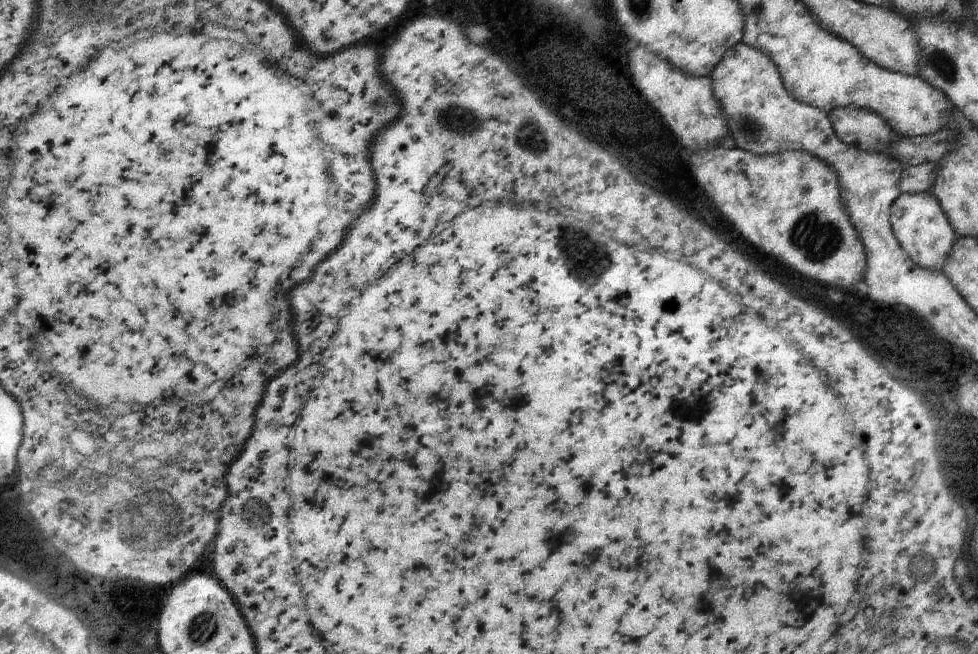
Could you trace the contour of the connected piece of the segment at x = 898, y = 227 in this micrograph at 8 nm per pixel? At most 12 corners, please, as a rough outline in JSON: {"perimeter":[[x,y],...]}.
{"perimeter":[[931,192],[900,193],[894,236],[916,265],[942,271],[958,237]]}

